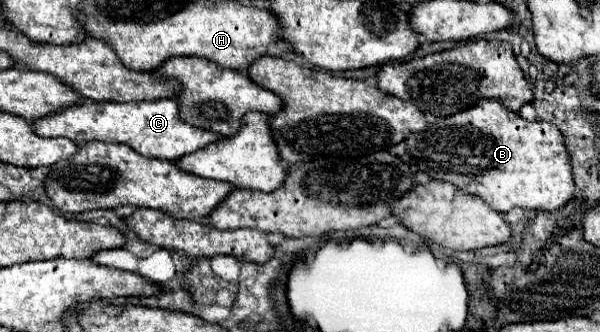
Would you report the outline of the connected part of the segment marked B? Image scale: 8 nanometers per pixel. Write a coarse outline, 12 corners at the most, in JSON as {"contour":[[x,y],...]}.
{"contour":[[500,101],[410,135],[432,179],[496,211],[576,191],[556,125]]}

